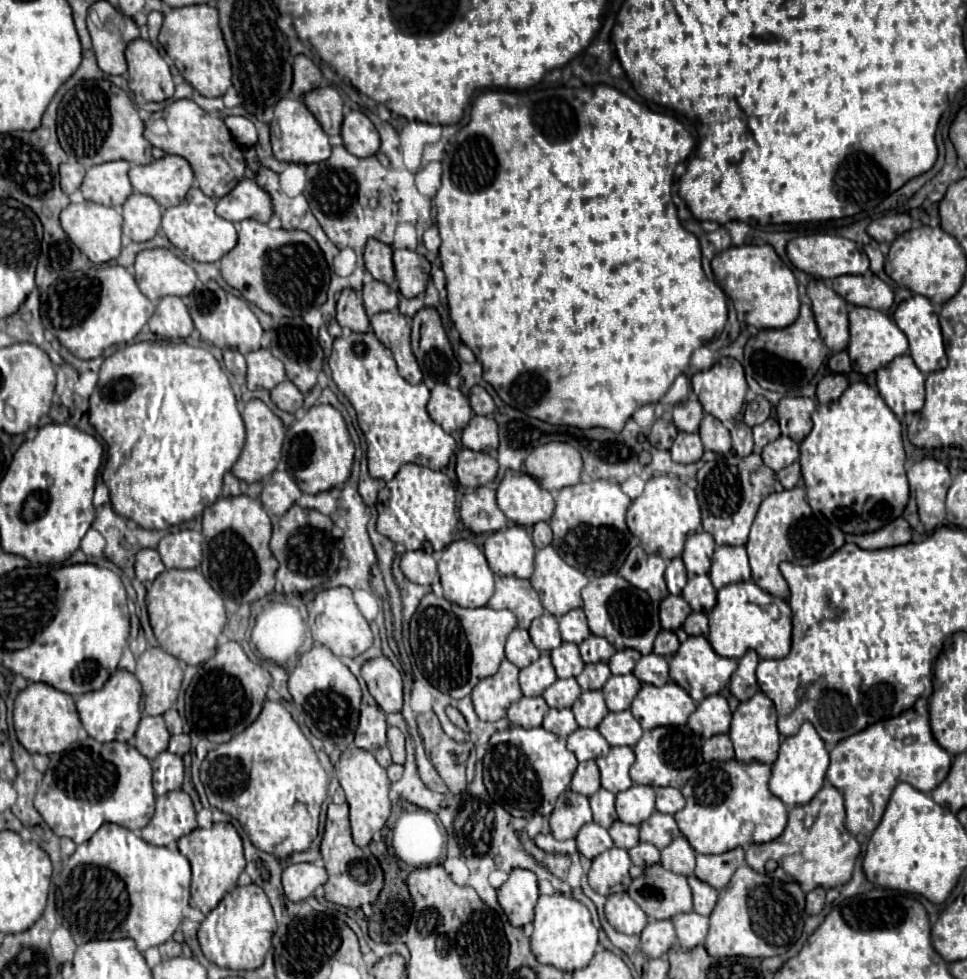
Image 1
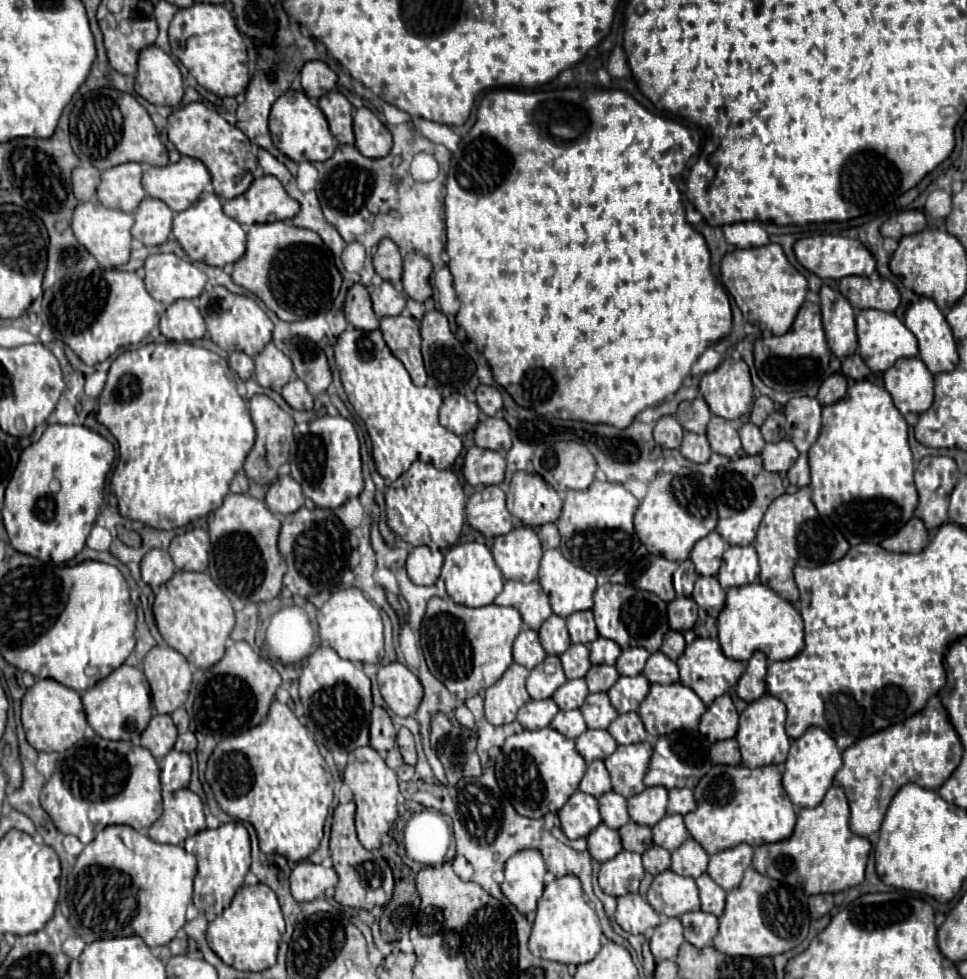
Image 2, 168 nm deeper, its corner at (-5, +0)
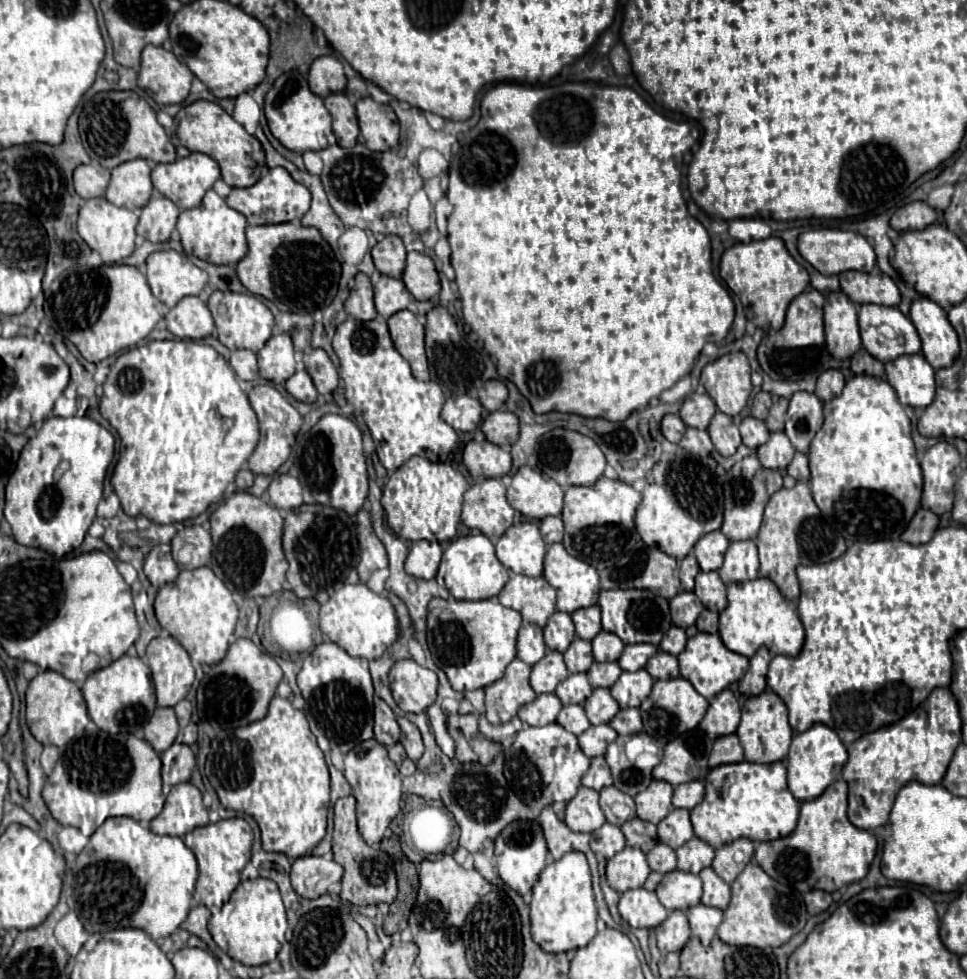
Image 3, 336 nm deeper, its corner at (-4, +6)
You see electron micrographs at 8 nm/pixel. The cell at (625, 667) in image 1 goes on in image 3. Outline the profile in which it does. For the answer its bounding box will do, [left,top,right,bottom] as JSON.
[618,643,658,671]

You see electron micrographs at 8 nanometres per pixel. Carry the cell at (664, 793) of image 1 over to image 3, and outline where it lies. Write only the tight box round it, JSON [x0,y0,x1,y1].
[672,781,704,809]

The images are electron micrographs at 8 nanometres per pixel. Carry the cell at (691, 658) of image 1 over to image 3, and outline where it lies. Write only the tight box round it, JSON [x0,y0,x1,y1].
[678,633,748,699]

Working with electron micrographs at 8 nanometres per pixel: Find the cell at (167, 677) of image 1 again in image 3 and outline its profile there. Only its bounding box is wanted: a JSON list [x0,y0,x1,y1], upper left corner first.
[146,637,194,707]

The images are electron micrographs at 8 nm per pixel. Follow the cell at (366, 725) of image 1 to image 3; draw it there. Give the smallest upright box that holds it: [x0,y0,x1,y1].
[374,699,400,747]

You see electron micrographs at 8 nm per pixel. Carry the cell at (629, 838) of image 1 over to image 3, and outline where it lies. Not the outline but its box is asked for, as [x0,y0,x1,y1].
[622,817,658,853]

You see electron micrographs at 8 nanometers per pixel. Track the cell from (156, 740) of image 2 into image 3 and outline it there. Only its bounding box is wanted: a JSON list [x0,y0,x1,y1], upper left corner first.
[144,707,178,753]

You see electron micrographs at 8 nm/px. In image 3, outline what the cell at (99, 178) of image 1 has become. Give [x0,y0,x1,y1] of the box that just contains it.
[106,159,152,209]

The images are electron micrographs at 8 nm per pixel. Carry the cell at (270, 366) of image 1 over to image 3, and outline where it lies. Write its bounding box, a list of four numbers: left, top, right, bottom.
[258,333,296,385]

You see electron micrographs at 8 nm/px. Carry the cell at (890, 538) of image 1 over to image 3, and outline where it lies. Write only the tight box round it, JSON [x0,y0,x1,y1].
[900,507,938,545]

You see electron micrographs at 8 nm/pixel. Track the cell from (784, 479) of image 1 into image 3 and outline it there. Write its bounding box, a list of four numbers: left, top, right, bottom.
[788,453,810,481]

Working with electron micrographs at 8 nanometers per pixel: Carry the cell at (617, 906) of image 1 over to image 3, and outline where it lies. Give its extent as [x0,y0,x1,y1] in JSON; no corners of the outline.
[618,887,668,929]

